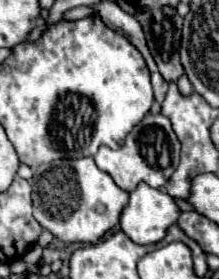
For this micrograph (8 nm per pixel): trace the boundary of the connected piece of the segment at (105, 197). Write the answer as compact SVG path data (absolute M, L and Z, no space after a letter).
M92 157L58 159L40 165L32 177L34 219L64 243L98 243L118 225L126 203L128 193L106 171L100 171Z

